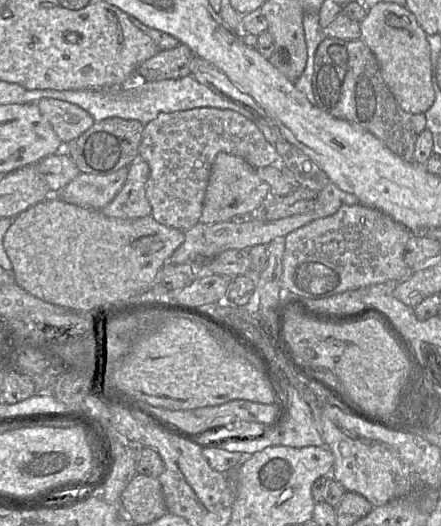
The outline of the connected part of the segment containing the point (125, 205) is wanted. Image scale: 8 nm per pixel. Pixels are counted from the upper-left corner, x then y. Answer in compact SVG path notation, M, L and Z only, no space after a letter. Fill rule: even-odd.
M141 158L133 161L122 189L100 212L107 217L119 219L152 216L152 207L146 197L149 175L150 167L146 161Z

